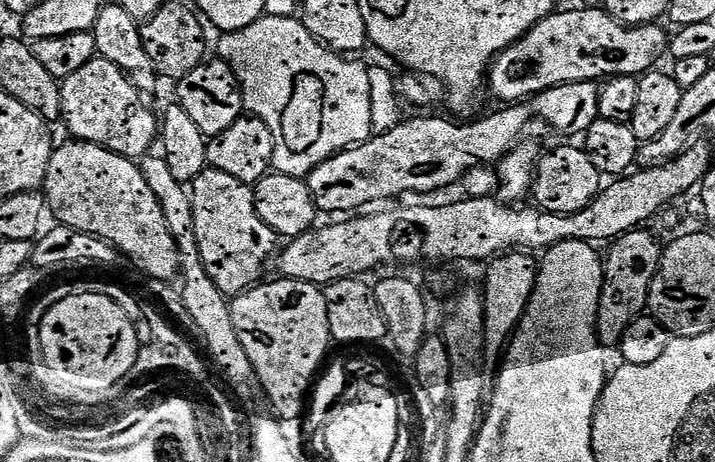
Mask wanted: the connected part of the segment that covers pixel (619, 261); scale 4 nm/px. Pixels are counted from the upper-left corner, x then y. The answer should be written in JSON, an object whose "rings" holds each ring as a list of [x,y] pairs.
{"rings":[[[633,230],[615,237],[612,253],[604,264],[604,285],[600,288],[600,307],[596,310],[594,323],[599,343],[605,349],[615,349],[623,340],[630,325],[645,315],[648,308],[648,292],[660,269],[662,244],[645,230]]]}

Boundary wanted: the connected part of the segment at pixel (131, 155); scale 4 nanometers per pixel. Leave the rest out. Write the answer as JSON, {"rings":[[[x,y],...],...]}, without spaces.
{"rings":[[[109,60],[86,62],[60,86],[62,124],[85,144],[97,144],[128,160],[139,161],[153,151],[158,140],[158,116],[144,105],[145,97],[121,68]]]}

